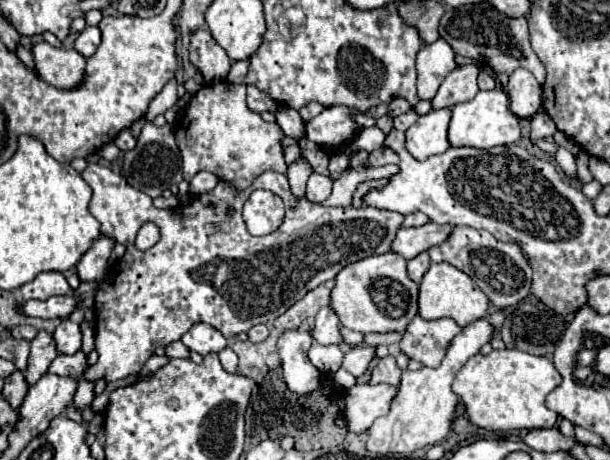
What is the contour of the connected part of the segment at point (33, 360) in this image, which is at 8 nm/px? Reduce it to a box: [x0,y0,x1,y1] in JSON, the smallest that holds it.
[24,331,58,385]

